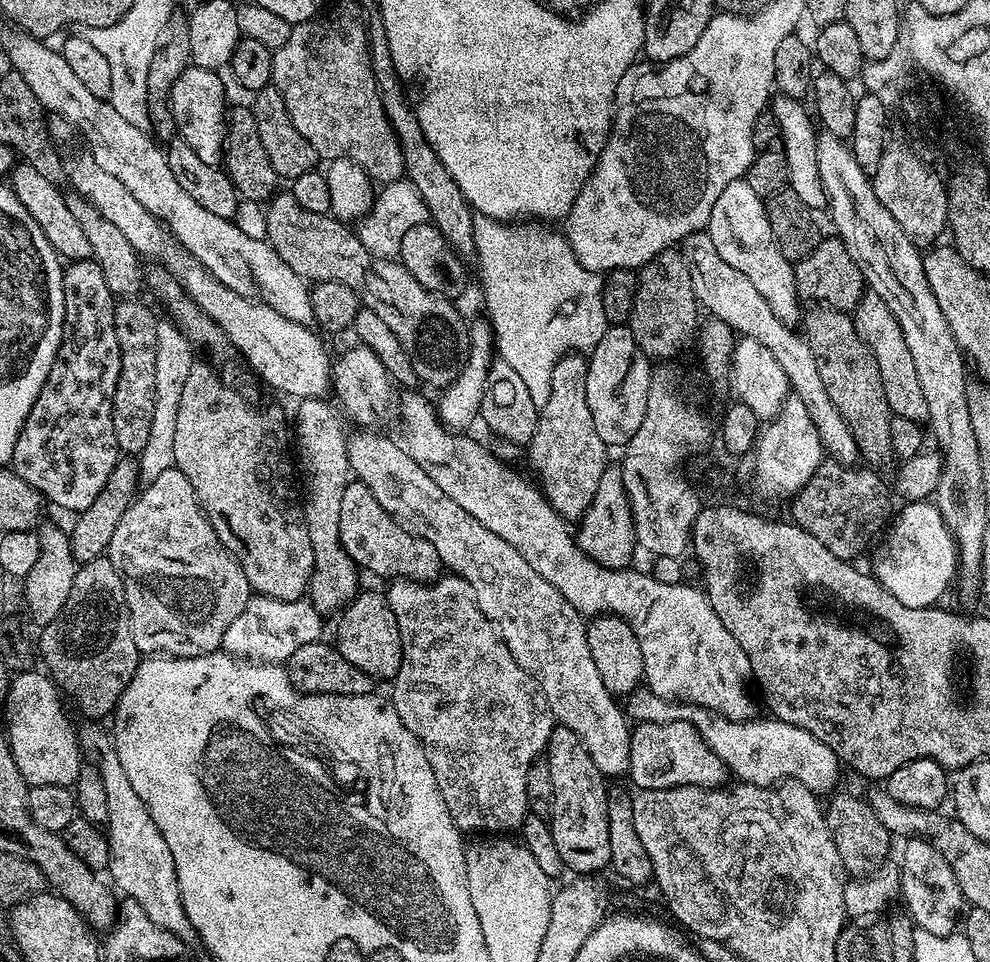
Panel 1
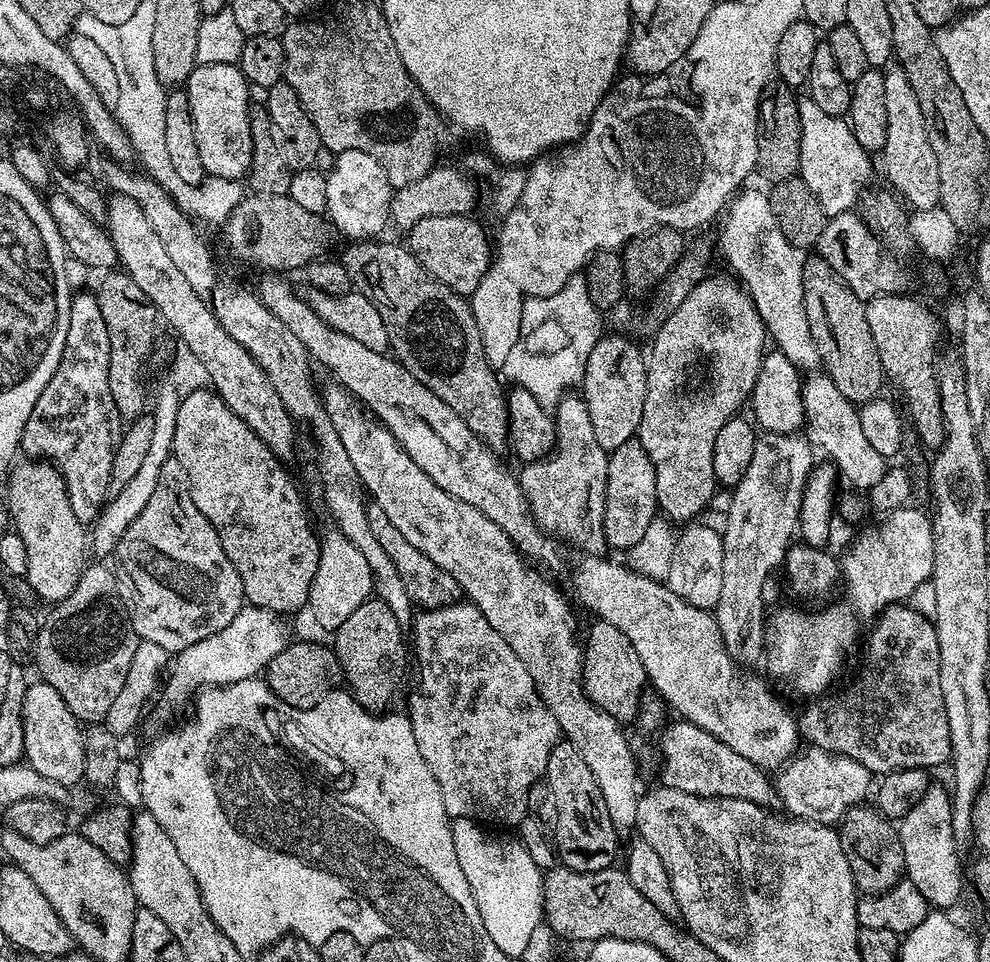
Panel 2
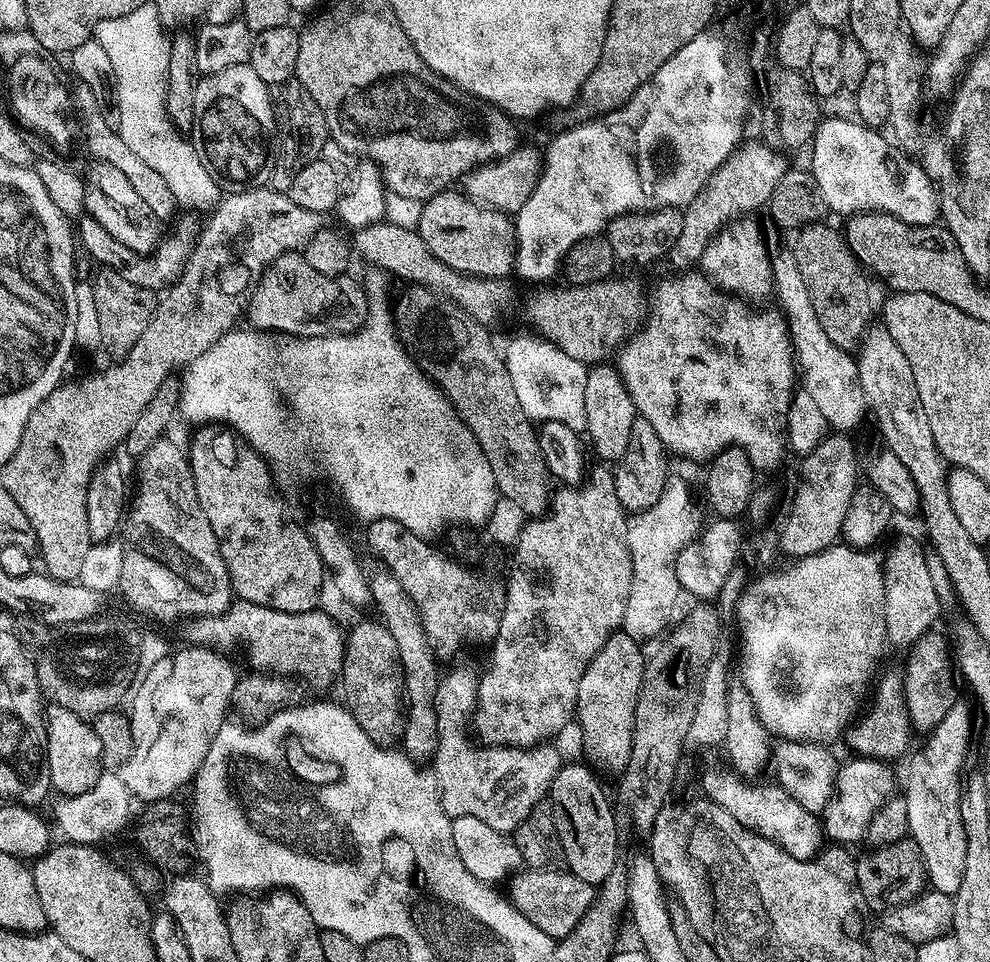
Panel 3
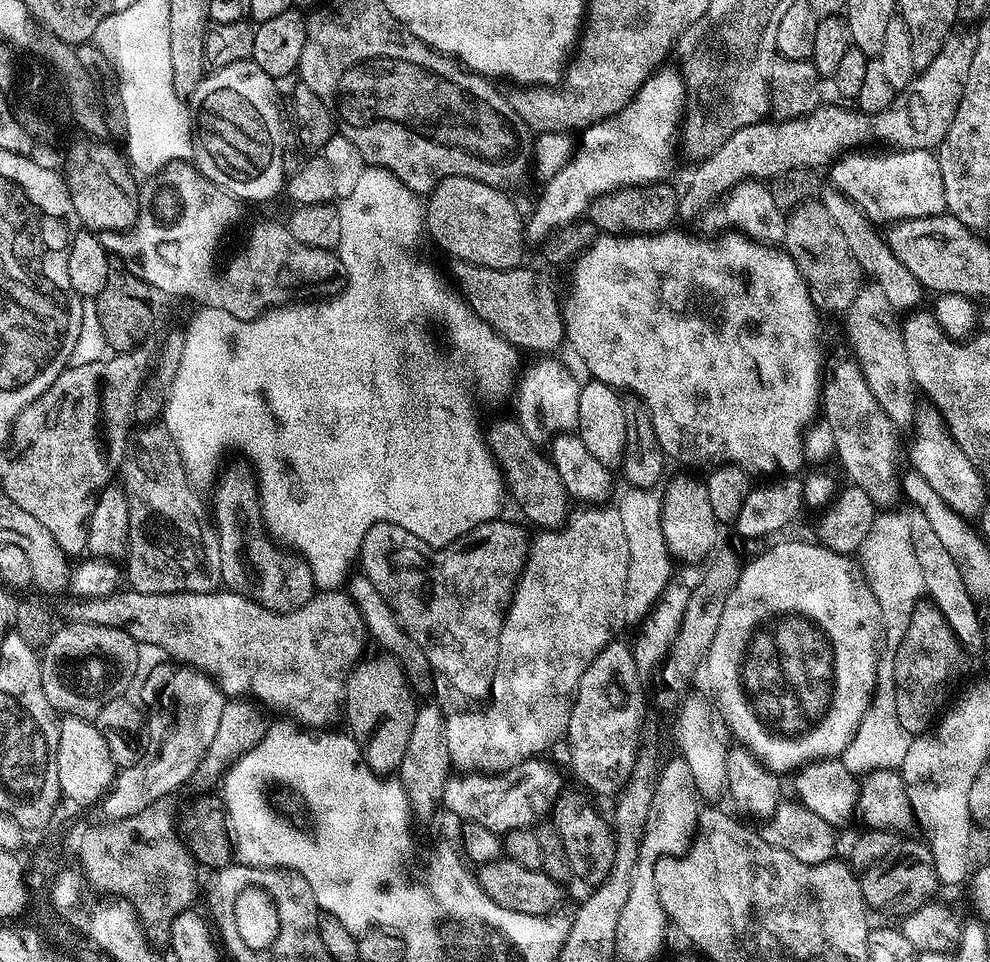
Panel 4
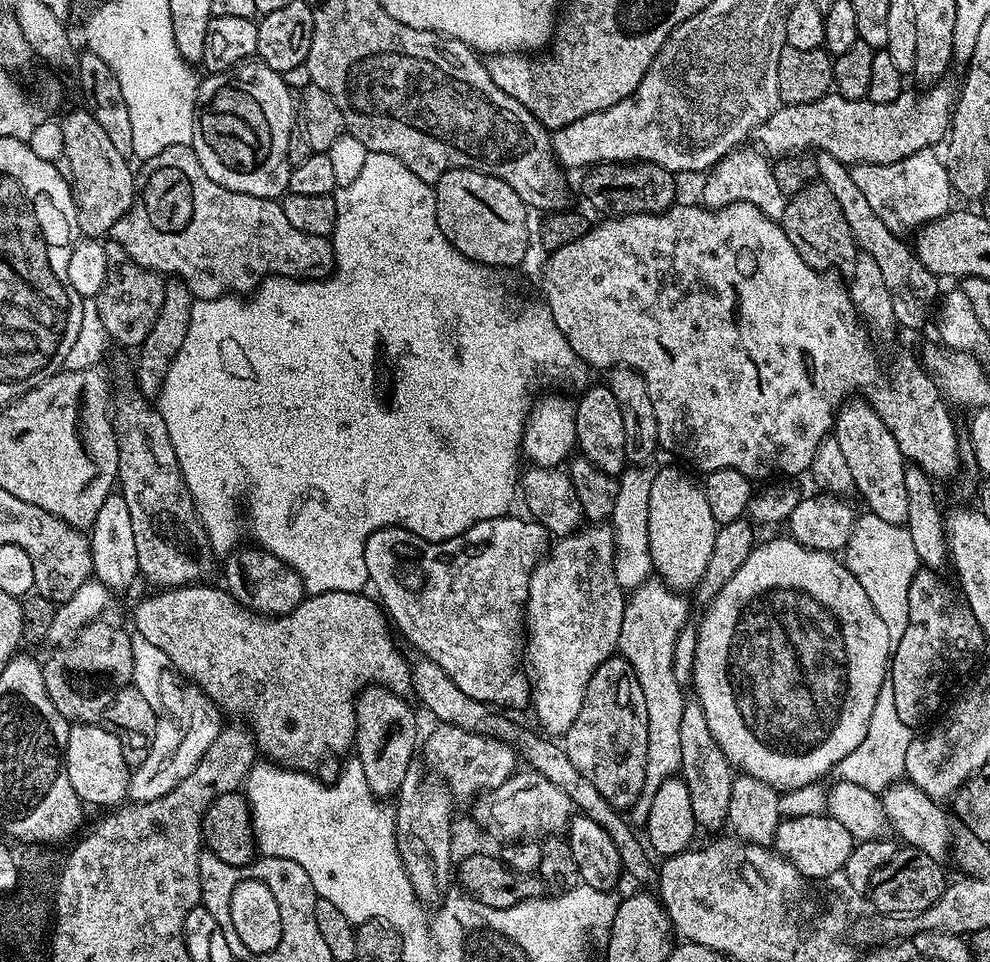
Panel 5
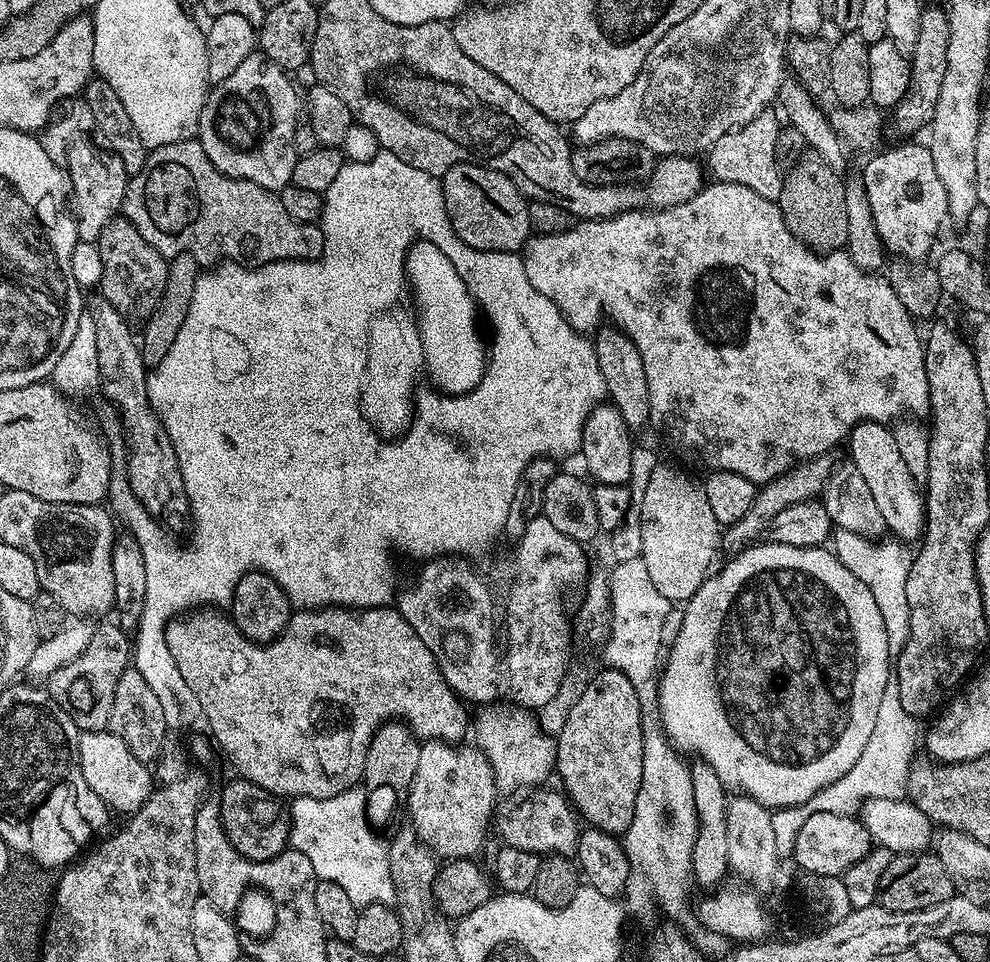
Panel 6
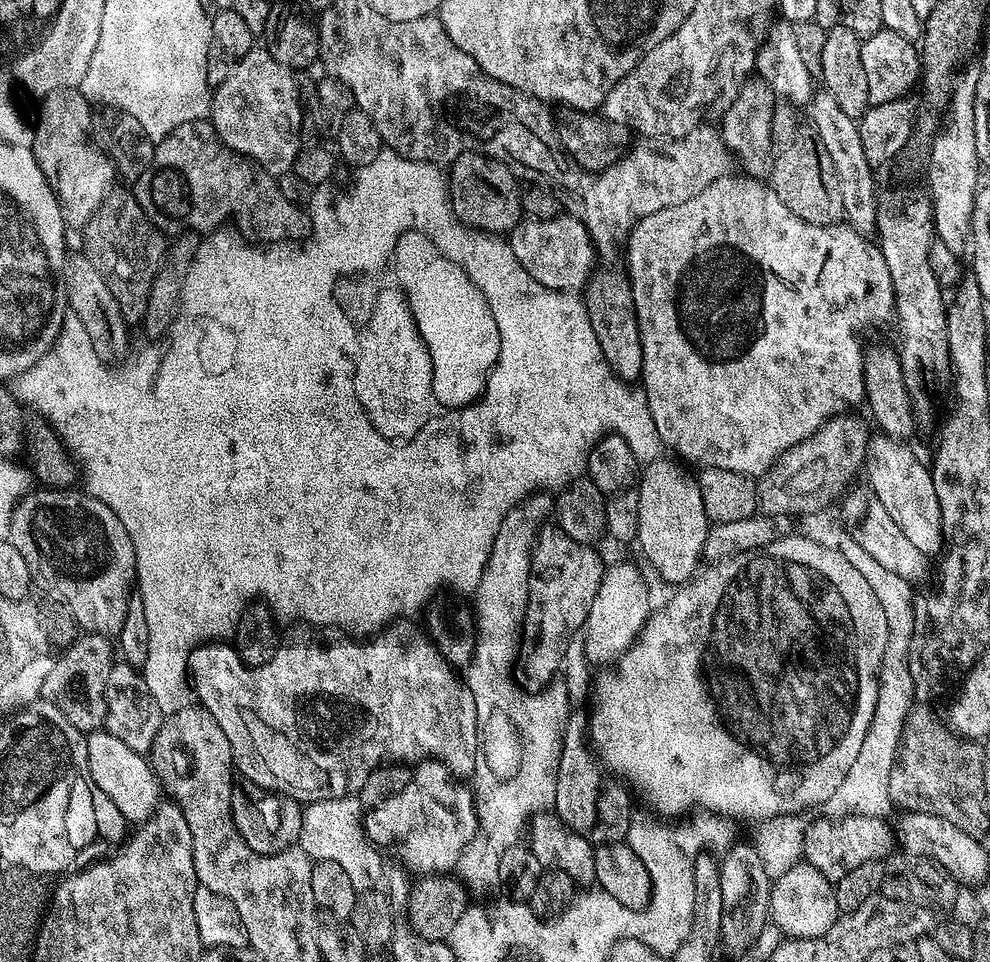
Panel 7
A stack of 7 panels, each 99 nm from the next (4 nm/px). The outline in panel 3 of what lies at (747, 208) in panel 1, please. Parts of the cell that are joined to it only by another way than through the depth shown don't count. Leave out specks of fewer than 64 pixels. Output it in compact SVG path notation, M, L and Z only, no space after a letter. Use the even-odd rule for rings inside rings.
M790 250L776 253L773 251L770 259L772 292L780 303L779 311L782 313L788 338L792 343L792 355L795 367L798 369L799 383L822 410L829 429L837 433L851 433L851 428L859 426L864 412L866 416L860 375L856 369L857 361L849 353L834 346L830 338L826 338L826 330L822 330L822 324L814 314L814 306L810 303L810 292L806 290L806 282L802 282L802 274L798 270L798 262L794 262L794 254Z

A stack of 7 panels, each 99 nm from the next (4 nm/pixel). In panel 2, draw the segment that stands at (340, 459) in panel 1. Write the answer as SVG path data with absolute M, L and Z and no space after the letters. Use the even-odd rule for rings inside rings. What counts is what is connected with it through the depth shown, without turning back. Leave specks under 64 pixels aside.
M330 528L320 538L320 554L317 573L311 583L308 612L315 622L328 632L334 632L338 626L346 622L362 602L373 595L374 578L370 565L358 548L344 534Z

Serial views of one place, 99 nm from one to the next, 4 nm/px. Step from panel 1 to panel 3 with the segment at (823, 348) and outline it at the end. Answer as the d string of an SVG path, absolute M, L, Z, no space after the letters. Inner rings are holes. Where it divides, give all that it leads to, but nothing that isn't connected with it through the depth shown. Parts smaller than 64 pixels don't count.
M828 222L807 224L795 236L796 241L790 244L790 251L794 254L794 262L798 262L802 282L806 282L810 303L814 306L814 314L818 316L822 330L826 330L826 338L830 338L830 342L834 342L834 346L844 352L855 353L873 323L869 277L848 249L843 235L837 229L835 232Z

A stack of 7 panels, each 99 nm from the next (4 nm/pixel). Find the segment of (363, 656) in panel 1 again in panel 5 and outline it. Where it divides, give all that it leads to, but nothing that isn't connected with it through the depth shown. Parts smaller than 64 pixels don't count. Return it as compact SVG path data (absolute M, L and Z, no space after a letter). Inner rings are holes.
M369 686L356 697L356 743L355 755L362 762L362 770L366 774L366 784L377 798L395 797L399 793L406 770L410 768L416 752L418 754L418 740L416 744L416 716L410 705L404 701L405 697L399 692L391 692L389 688Z

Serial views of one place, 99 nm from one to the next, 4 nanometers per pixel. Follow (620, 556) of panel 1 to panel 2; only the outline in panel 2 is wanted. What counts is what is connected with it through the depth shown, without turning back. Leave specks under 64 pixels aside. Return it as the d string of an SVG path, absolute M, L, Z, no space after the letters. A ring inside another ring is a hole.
M639 438L622 442L608 453L608 477L606 478L606 514L604 515L604 539L621 550L627 550L646 534L646 526L657 519L656 475L654 466Z

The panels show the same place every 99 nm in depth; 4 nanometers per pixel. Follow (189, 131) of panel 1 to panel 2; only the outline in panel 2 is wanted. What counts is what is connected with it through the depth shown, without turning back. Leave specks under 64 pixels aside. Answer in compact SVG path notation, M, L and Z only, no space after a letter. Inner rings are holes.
M196 64L186 81L186 91L194 122L194 142L198 142L198 155L202 157L205 173L208 176L243 181L252 167L252 108L248 104L248 80L234 64Z

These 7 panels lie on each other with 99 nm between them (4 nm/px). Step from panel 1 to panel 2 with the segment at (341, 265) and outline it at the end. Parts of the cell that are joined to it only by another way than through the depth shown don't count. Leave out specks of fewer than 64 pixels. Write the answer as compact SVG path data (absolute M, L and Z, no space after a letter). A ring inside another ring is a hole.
M375 239L349 243L349 248L338 256L338 260L350 274L353 285L369 296L378 314L382 314L391 355L400 361L402 367L410 370L410 374L414 374L422 386L438 394L438 398L442 398L442 402L446 402L446 406L450 406L450 410L454 410L454 414L458 414L462 422L470 426L472 433L489 450L497 454L503 453L503 448L507 449L510 444L506 388L500 385L500 380L496 377L499 375L486 358L486 350L482 348L482 334L478 334L478 322L474 322L469 301L430 275L403 243L378 243L380 242Z

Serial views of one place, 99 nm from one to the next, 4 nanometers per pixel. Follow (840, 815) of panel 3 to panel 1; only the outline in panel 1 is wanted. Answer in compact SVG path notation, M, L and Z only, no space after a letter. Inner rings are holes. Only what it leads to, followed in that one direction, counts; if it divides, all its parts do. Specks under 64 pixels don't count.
M641 686L627 697L626 712L633 721L641 724L665 724L666 722L686 722L693 724L698 734L722 758L729 773L737 781L757 784L760 788L779 785L792 781L806 786L817 794L832 794L837 791L836 783L840 780L842 761L818 738L798 726L790 726L775 718L760 720L727 720L724 716L699 708L697 704L670 702L654 694L647 686ZM836 788L836 789L835 789Z

